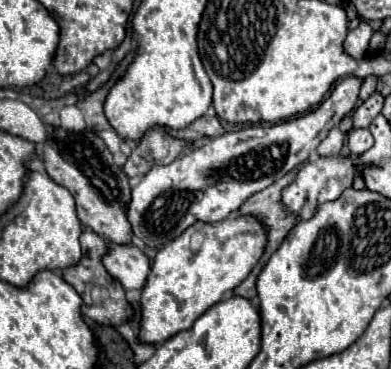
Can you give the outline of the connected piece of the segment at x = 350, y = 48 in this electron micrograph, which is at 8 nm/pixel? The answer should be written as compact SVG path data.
M361 21L361 25L357 29L351 29L347 33L347 39L343 43L343 49L349 57L353 59L361 59L367 55L367 47L369 47L369 39L373 35L373 29L369 27L369 23Z

